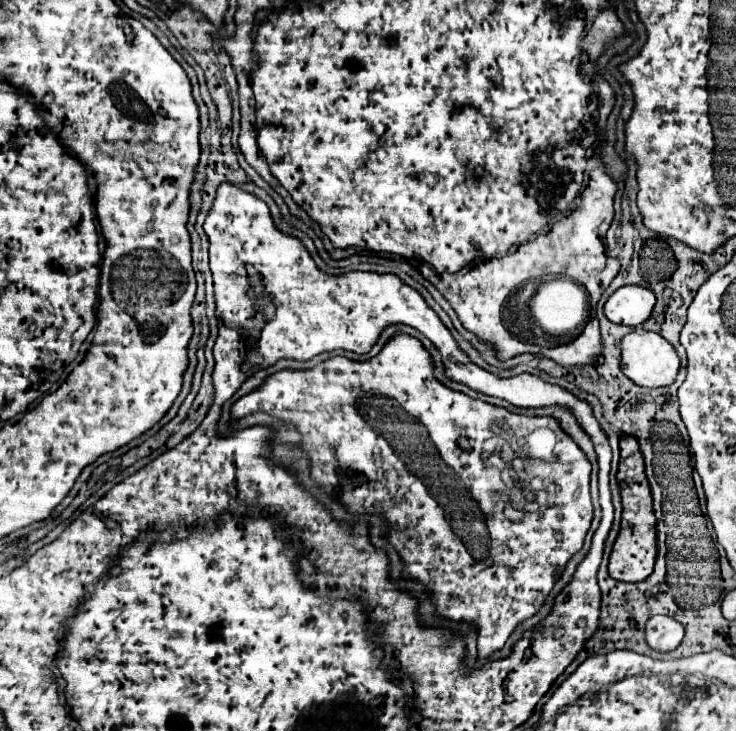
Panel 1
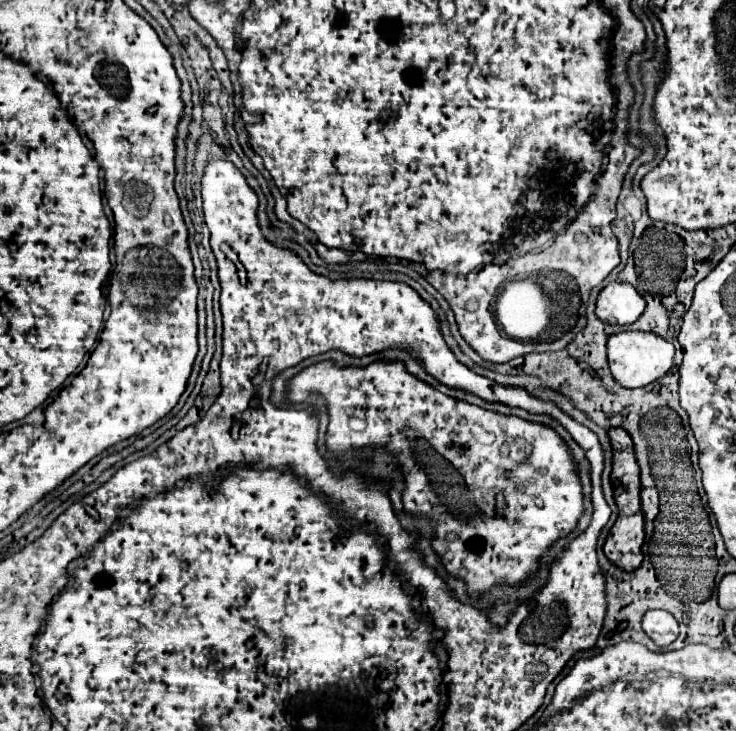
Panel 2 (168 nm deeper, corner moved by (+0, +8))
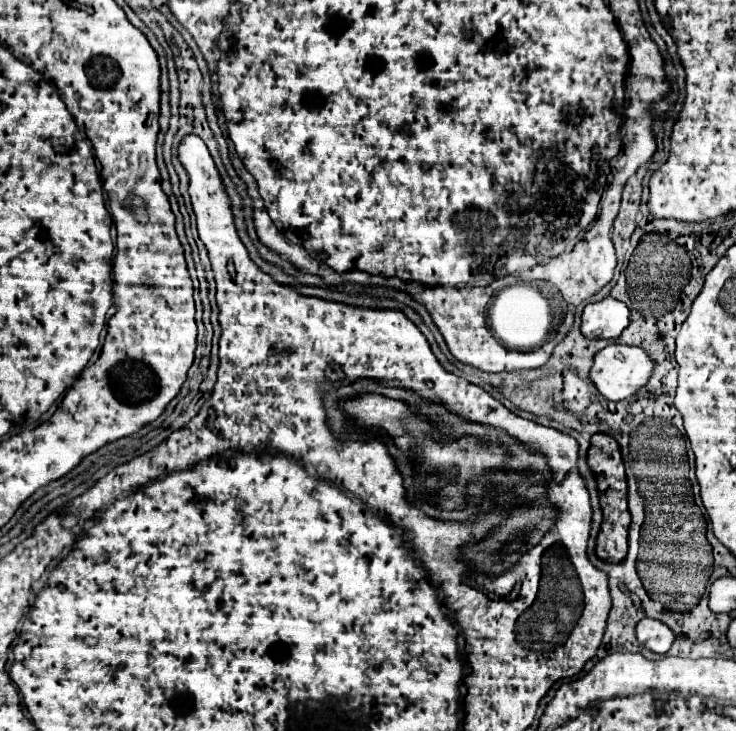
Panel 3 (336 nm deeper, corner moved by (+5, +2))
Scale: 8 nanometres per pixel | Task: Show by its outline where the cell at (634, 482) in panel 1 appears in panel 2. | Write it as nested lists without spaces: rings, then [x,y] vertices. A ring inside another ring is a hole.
[[[611,428],[609,430],[609,438],[611,438],[611,444],[613,444],[613,472],[611,472],[611,482],[613,482],[613,490],[615,490],[615,502],[619,506],[619,518],[617,518],[615,526],[611,528],[603,550],[605,550],[605,556],[617,568],[623,568],[625,572],[627,570],[633,572],[643,562],[641,548],[643,548],[643,542],[645,542],[645,516],[643,516],[643,510],[641,510],[639,464],[637,464],[637,458],[635,458],[633,440],[627,434],[627,430],[623,430],[623,428]]]

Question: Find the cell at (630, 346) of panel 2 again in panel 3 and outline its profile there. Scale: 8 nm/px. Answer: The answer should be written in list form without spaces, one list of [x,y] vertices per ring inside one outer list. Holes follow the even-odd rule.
[[[610,344],[594,356],[594,366],[590,370],[590,380],[594,382],[596,390],[606,400],[618,402],[618,400],[624,400],[624,398],[630,398],[632,394],[636,394],[636,390],[640,390],[648,382],[652,370],[654,370],[654,362],[650,360],[650,356],[642,348]]]

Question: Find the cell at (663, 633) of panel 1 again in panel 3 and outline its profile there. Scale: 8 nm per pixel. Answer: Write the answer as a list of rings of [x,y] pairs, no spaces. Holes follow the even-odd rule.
[[[642,618],[636,626],[636,638],[638,638],[640,646],[644,646],[656,654],[666,654],[674,642],[674,632],[660,620]]]

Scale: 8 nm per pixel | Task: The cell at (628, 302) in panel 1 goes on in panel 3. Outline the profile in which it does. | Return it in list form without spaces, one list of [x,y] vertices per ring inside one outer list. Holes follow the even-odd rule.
[[[604,298],[594,304],[586,304],[582,312],[582,326],[580,332],[588,340],[596,338],[606,338],[606,340],[616,340],[622,330],[630,322],[630,310],[624,302],[614,300],[614,298]]]

